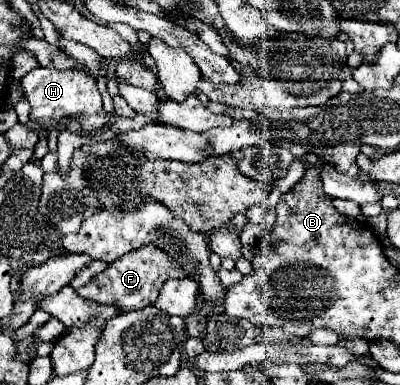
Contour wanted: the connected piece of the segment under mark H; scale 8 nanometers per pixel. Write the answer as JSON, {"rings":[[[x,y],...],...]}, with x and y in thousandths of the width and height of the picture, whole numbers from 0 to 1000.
{"rings":[[[90,174],[75,190],[65,190],[50,205],[50,221],[60,231],[60,252],[75,262],[75,309],[80,314],[100,314],[100,319],[130,319],[130,314],[150,314],[155,304],[170,299],[205,299],[205,319],[200,330],[180,330],[180,335],[240,335],[260,325],[260,278],[255,278],[255,247],[245,236],[240,205],[225,200],[210,184],[195,179],[135,179],[135,174]]]}

